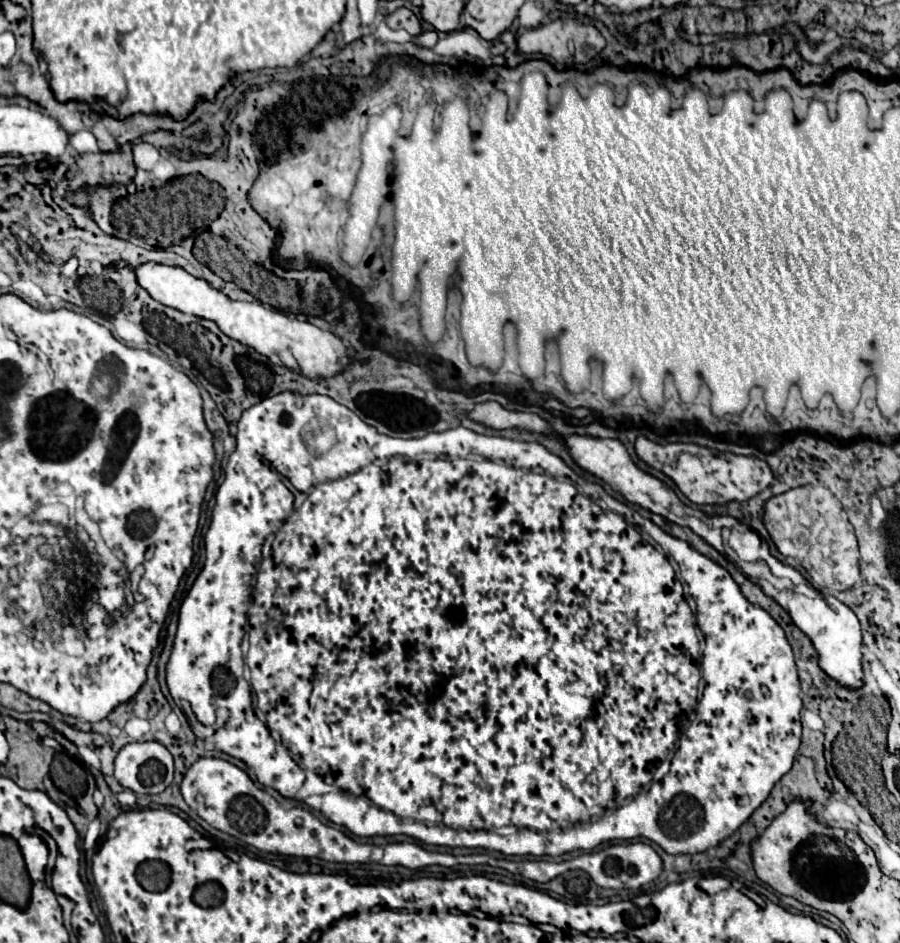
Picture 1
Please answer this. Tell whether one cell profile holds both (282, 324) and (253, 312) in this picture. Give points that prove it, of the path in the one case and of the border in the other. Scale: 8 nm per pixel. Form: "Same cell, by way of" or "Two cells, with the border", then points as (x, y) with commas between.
Same cell, by way of (268, 319)

